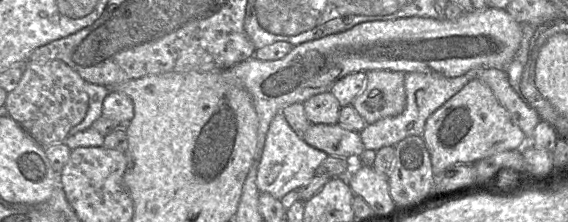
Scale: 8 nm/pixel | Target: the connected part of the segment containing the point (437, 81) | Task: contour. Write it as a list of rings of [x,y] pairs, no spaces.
[[[471,69],[464,75],[454,78],[424,72],[405,73],[406,107],[404,111],[397,116],[385,117],[373,124],[366,125],[359,133],[365,149],[378,151],[385,146],[395,146],[408,136],[422,135],[428,117],[457,94],[469,81],[477,79],[479,72],[480,69]]]

